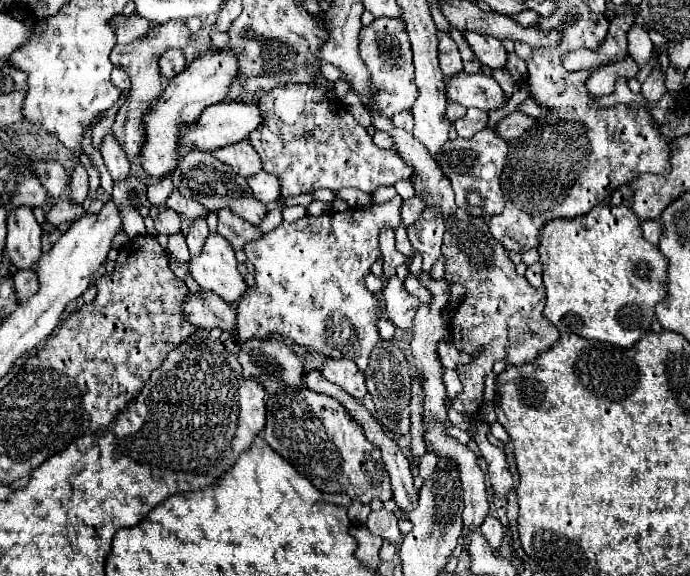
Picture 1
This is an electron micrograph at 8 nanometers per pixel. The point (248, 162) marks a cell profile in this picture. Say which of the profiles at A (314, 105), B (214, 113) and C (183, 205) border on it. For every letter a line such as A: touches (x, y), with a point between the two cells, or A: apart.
A: touches (257, 152)
B: touches (229, 145)
C: apart

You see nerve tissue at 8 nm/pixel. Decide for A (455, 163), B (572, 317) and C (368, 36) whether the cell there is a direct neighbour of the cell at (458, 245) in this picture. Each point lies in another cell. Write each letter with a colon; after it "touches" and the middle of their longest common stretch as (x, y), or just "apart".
A: touches (453, 193)
B: touches (546, 317)
C: touches (380, 114)

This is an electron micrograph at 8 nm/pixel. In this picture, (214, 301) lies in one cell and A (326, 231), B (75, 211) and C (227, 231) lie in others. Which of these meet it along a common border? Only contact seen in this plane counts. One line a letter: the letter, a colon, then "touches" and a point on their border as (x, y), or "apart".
A: touches (236, 324)
B: apart
C: apart

